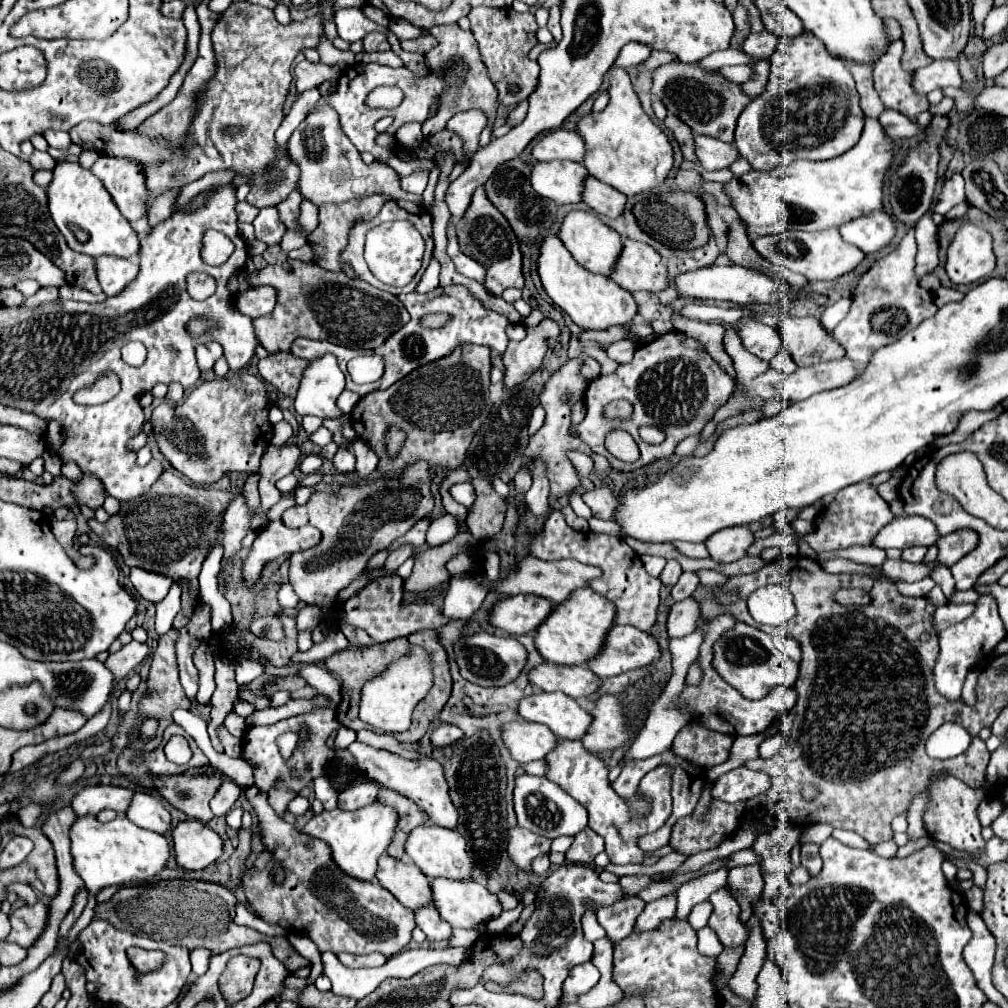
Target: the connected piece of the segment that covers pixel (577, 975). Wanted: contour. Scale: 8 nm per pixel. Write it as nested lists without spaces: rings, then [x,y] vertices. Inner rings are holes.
[[[593,962],[587,964],[579,964],[571,970],[571,974],[565,980],[565,992],[563,1000],[565,1002],[575,1002],[579,994],[585,994],[589,988],[593,988],[597,984],[597,980],[601,978],[599,970],[593,966]]]

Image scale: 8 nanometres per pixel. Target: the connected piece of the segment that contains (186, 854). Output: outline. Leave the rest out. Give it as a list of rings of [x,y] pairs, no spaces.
[[[187,820],[173,828],[173,852],[177,864],[187,870],[203,870],[223,854],[221,836],[199,820]]]

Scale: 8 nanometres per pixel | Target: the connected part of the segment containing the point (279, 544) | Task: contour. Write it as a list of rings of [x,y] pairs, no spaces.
[[[281,520],[270,521],[266,526],[267,528],[261,528],[257,532],[251,552],[247,560],[241,564],[243,580],[247,586],[259,582],[263,568],[271,560],[279,556],[291,556],[293,552],[315,546],[319,542],[319,530],[315,530],[313,526],[290,529]]]

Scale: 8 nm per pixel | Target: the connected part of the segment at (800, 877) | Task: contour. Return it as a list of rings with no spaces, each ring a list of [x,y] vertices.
[[[803,865],[797,866],[797,868],[793,868],[793,870],[789,872],[789,884],[791,884],[791,886],[803,884],[803,882],[807,882],[807,878],[811,878],[811,876],[809,876],[807,868]]]

